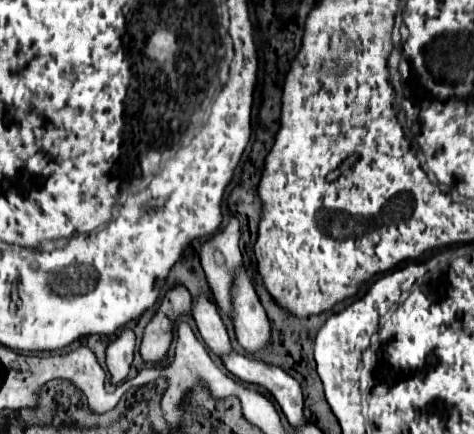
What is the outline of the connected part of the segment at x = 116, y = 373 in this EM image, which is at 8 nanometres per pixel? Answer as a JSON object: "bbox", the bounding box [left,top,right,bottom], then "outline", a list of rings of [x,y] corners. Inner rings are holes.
{"bbox":[107,330,135,384],"outline":[[[123,330],[107,348],[107,368],[111,374],[111,382],[119,384],[127,378],[135,352],[135,334],[133,330]]]}

